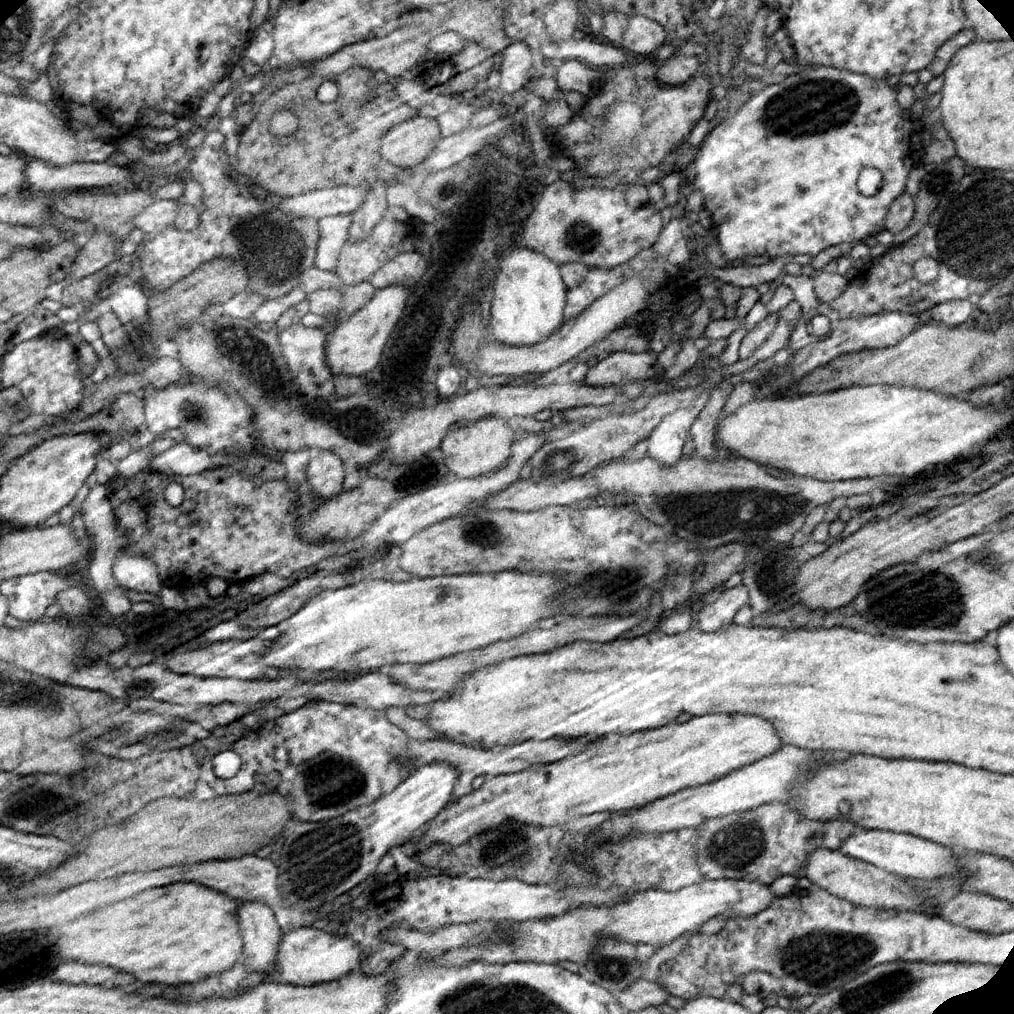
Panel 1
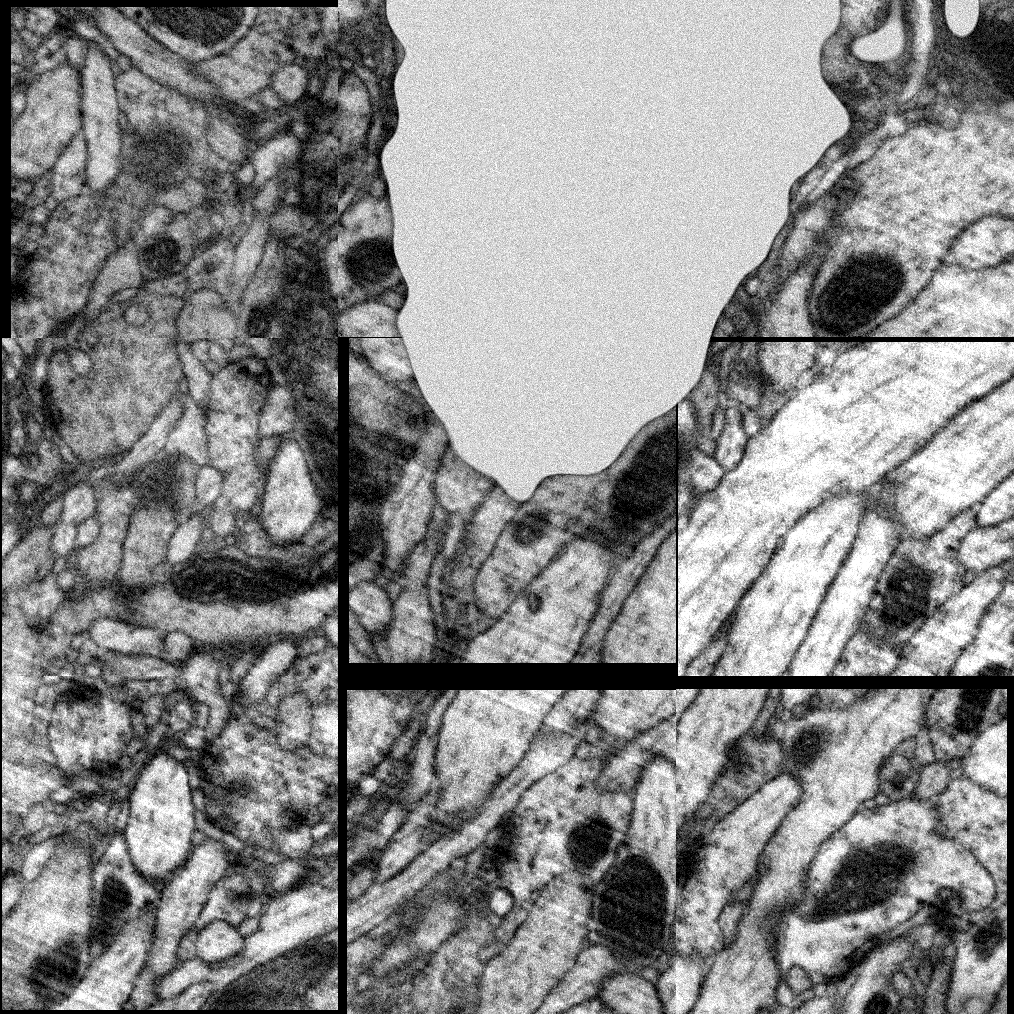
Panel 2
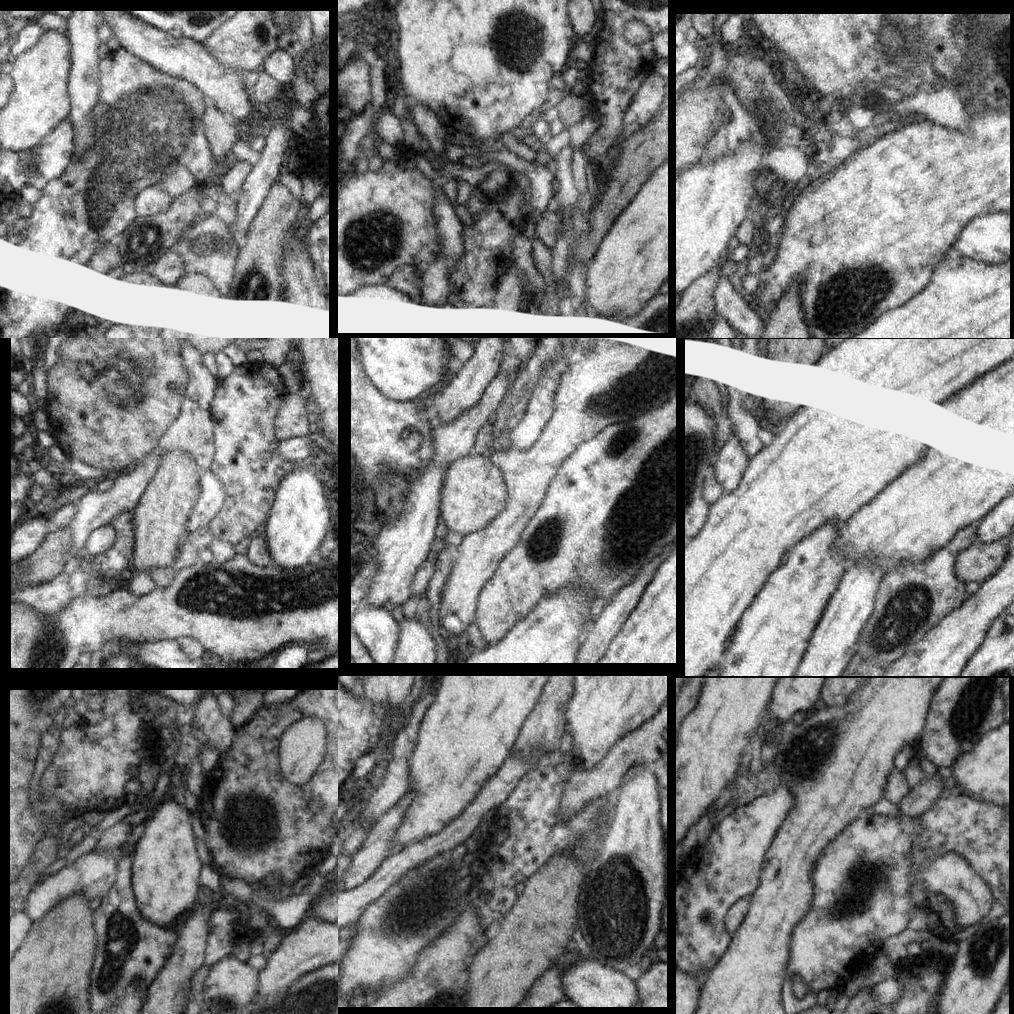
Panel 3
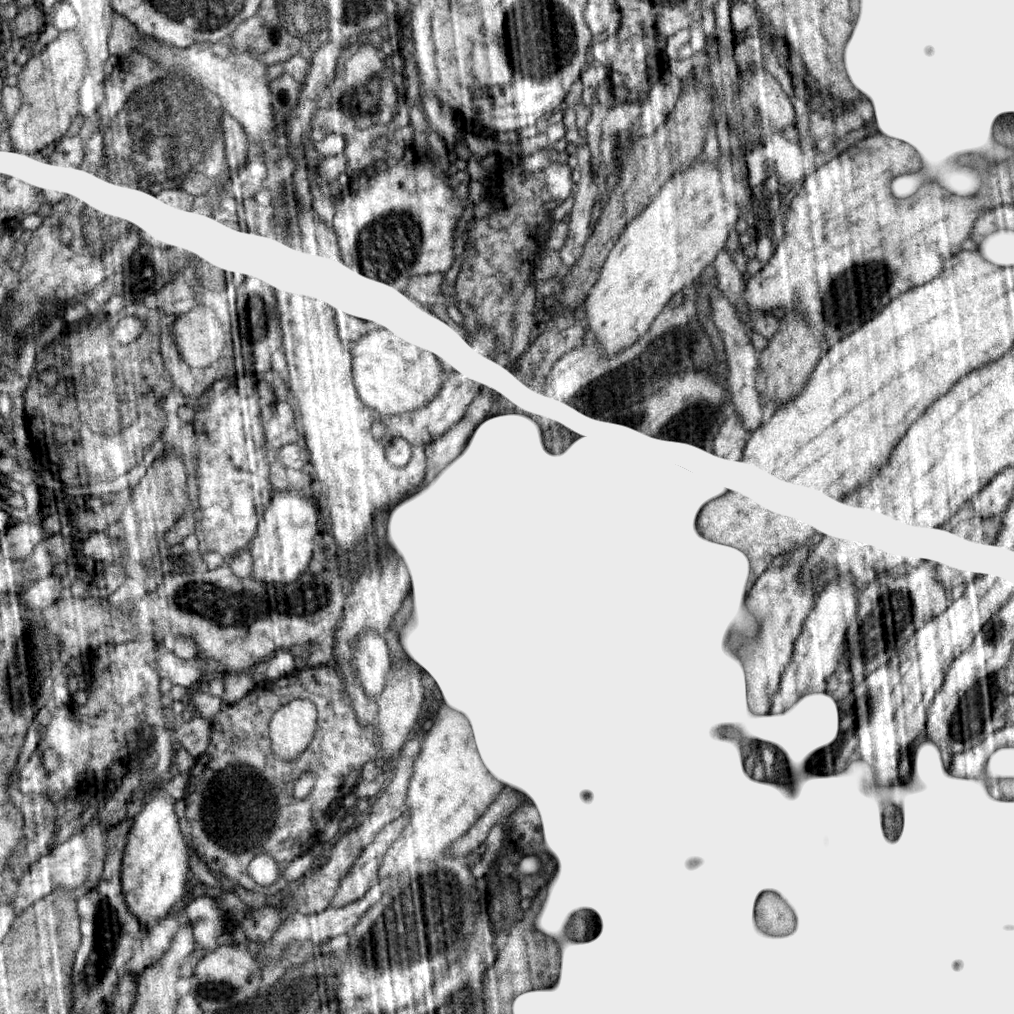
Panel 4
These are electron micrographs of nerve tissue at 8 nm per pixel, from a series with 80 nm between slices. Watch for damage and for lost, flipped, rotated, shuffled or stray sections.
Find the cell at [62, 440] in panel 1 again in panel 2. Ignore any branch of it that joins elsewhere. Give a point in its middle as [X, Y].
[159, 833]

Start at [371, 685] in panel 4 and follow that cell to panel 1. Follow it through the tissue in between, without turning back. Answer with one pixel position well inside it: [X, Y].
[325, 475]

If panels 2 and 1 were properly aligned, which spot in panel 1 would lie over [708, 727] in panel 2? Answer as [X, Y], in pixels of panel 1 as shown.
[510, 802]

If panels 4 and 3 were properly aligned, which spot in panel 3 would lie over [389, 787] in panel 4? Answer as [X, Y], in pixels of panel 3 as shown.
[383, 778]

